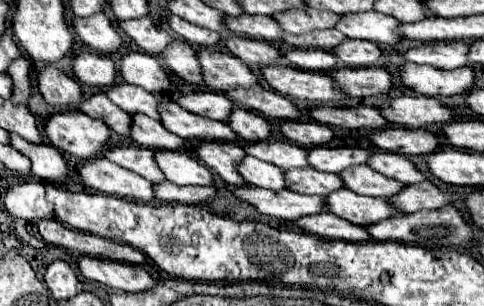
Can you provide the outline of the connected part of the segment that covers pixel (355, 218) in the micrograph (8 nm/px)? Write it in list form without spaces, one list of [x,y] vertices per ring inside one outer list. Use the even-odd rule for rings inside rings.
[[[346,188],[336,190],[334,194],[328,194],[324,198],[326,210],[338,218],[344,218],[352,224],[374,224],[382,218],[396,216],[398,212],[386,204],[384,198],[372,198],[372,196],[360,196]]]

